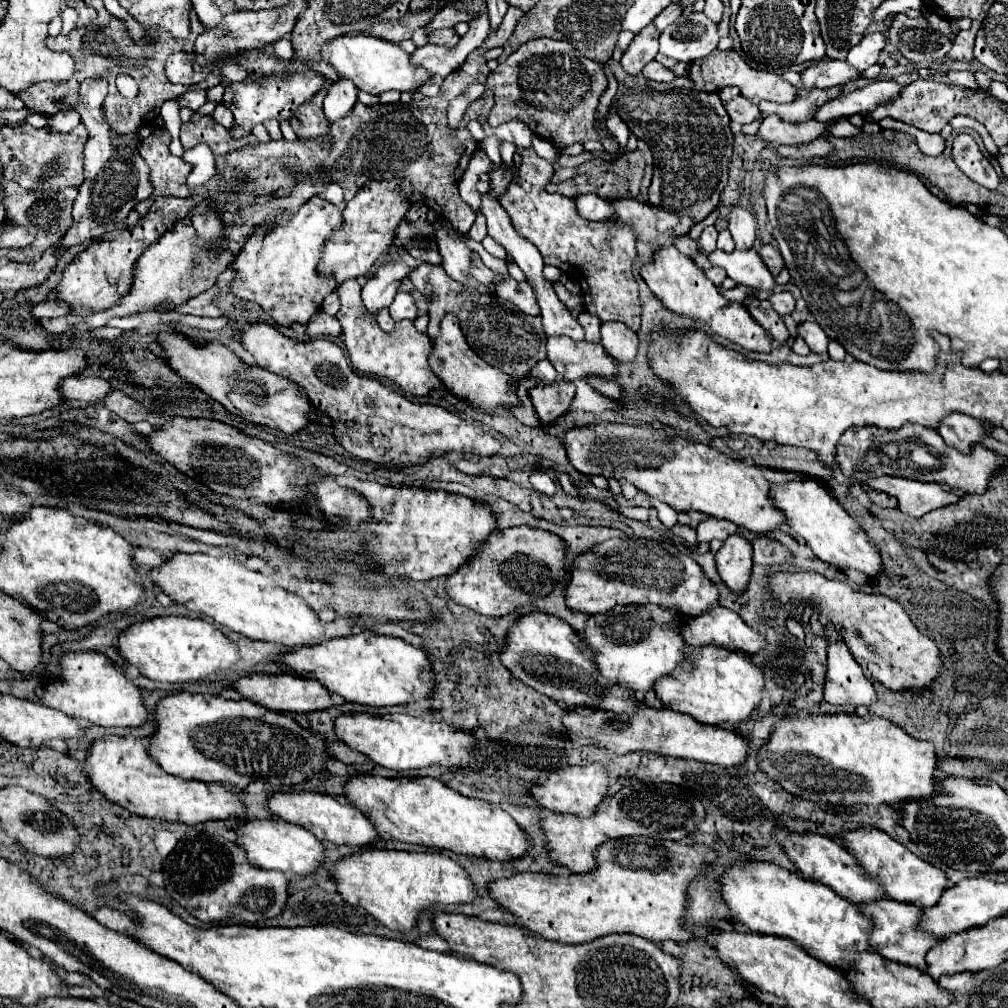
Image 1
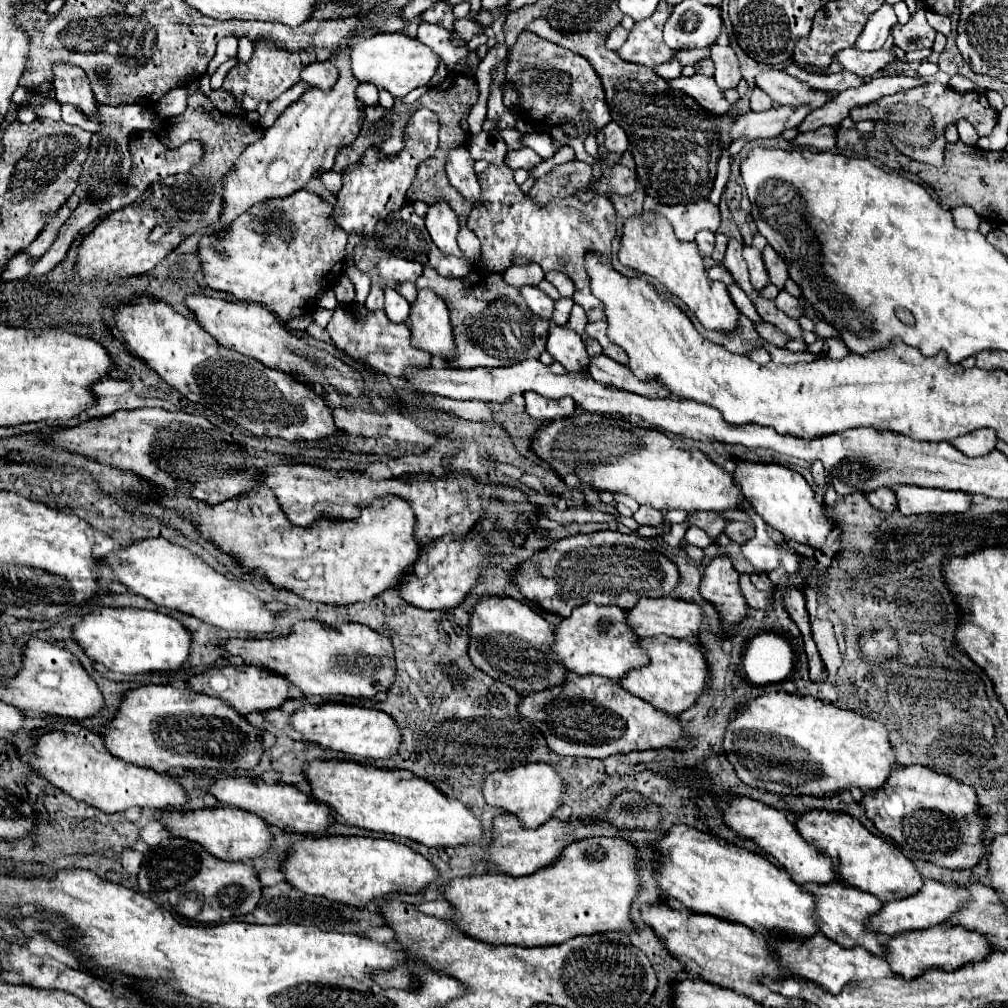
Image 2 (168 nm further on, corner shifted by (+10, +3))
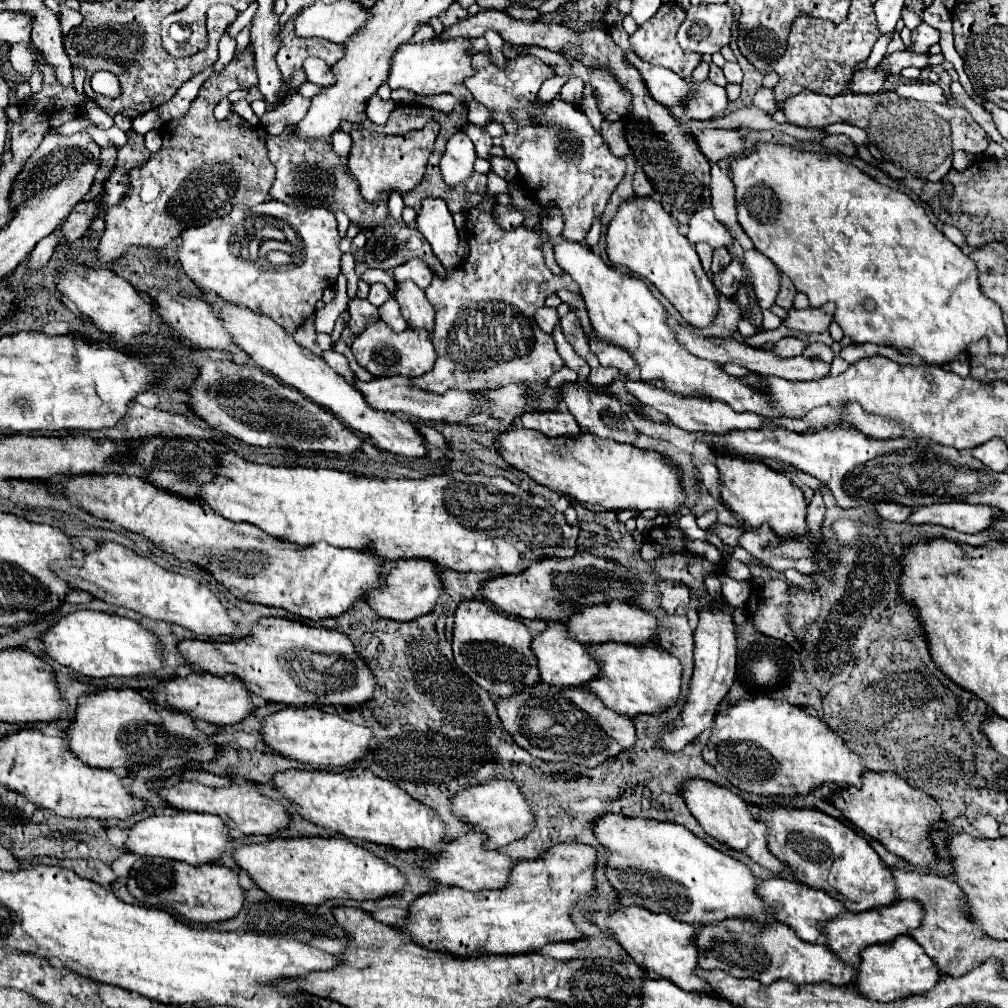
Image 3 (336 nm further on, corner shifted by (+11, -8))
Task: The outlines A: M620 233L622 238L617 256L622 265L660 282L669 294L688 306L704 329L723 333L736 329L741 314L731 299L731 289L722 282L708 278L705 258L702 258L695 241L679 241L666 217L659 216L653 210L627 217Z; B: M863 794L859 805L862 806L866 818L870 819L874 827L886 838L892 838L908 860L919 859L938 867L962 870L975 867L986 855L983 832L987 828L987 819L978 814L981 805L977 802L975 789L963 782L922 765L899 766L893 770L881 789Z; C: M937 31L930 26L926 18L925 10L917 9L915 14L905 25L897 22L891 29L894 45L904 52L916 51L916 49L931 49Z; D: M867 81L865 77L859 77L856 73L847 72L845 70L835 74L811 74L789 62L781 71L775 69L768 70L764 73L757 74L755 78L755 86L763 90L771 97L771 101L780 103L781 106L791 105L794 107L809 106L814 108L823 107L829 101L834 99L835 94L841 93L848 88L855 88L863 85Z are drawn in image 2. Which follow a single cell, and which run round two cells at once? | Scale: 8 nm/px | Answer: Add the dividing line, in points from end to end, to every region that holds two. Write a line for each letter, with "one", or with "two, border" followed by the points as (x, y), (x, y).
A: one
B: one
C: one
D: two, border (781, 71), (784, 70), (791, 76), (805, 81), (811, 87), (835, 93)

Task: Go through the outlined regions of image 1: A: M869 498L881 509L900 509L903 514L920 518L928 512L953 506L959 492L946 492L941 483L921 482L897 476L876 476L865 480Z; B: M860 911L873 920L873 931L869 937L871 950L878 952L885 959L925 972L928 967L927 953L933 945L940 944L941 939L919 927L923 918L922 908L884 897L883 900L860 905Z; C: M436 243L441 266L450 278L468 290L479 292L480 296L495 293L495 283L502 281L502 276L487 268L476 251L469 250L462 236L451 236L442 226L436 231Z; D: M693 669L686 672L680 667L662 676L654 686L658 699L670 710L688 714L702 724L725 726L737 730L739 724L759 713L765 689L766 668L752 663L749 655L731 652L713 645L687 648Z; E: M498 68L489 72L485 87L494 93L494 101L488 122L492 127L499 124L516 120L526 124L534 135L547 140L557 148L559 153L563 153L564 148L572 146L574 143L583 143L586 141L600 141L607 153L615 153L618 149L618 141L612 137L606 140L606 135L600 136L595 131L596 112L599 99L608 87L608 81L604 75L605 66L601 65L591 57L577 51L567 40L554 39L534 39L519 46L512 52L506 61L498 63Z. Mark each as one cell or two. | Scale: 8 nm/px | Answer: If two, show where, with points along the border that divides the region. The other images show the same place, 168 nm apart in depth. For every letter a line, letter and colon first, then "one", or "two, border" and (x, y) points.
A: two, border (869, 489), (873, 488), (893, 495), (897, 500), (897, 508)
B: one
C: two, border (471, 252), (469, 272), (482, 283), (494, 283)
D: one
E: one

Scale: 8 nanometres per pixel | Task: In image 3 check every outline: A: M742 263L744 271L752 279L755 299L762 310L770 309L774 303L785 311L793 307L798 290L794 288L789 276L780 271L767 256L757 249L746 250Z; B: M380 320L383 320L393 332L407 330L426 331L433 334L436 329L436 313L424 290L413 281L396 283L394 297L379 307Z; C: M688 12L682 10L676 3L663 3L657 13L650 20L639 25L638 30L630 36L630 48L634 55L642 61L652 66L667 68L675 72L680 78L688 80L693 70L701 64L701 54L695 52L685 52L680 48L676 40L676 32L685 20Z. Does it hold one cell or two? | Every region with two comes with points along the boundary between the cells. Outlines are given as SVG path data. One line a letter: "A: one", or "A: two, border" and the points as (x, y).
A: two, border (779, 270), (777, 272), (778, 286), (774, 302)
B: two, border (394, 297), (393, 299), (399, 306), (401, 317), (408, 326)
C: one

